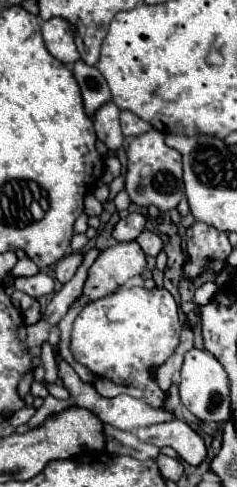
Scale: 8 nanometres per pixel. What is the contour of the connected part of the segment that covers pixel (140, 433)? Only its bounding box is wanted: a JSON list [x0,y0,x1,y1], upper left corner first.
[133,419,207,465]

